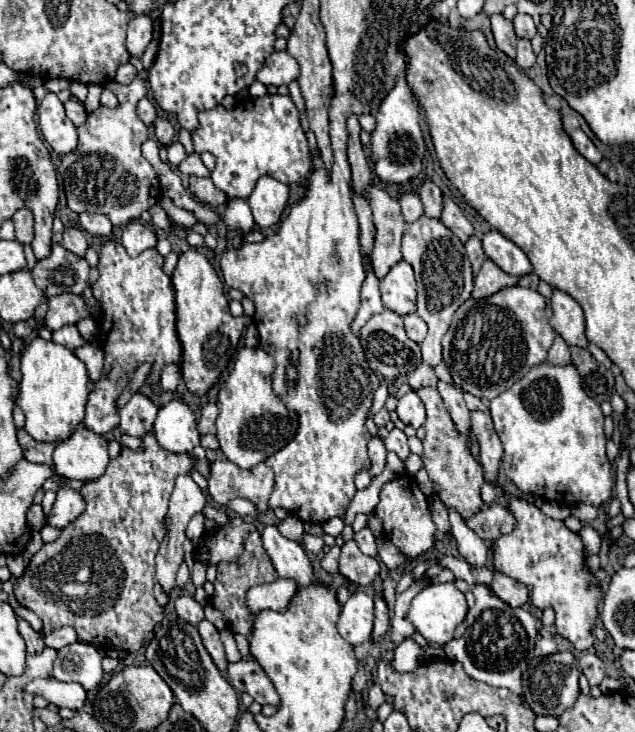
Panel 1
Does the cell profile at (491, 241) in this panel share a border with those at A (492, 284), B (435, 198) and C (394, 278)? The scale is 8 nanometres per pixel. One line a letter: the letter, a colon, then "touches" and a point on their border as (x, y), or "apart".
A: touches (501, 269)
B: apart
C: apart

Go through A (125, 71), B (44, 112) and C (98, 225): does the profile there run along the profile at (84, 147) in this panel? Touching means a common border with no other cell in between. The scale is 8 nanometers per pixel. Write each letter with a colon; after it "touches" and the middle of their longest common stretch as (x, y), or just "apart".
A: touches (127, 83)
B: touches (75, 147)
C: touches (100, 213)

